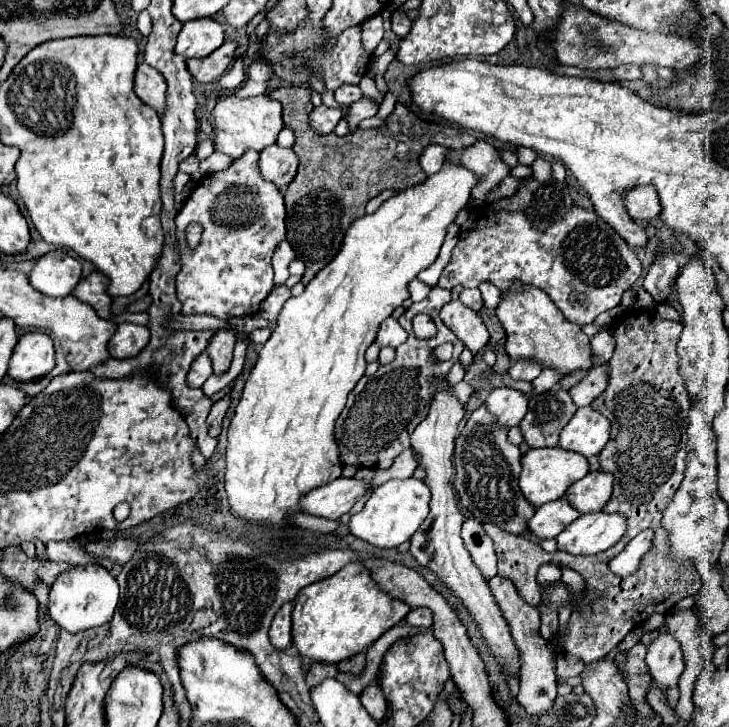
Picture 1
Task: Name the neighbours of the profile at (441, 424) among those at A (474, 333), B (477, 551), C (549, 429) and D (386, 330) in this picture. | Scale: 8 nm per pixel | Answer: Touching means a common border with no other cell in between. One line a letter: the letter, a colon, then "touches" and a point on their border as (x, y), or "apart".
A: apart
B: touches (468, 552)
C: apart
D: apart

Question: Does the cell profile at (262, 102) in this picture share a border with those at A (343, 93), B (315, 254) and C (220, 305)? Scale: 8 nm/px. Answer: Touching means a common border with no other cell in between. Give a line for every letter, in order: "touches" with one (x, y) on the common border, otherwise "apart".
A: apart
B: touches (279, 105)
C: touches (246, 151)

